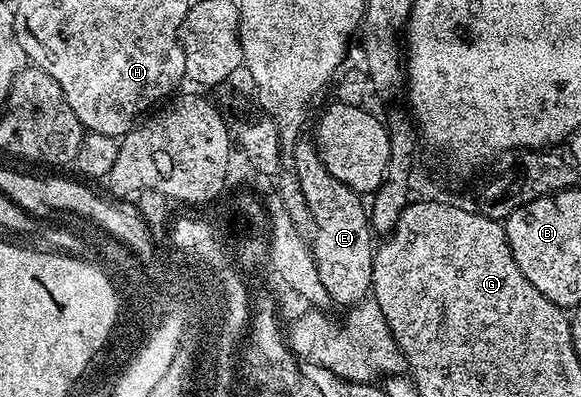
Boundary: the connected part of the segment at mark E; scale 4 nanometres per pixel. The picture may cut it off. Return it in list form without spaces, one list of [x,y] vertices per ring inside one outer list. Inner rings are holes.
[[[299,139],[296,143],[296,170],[300,188],[314,216],[317,232],[312,238],[312,252],[316,271],[320,271],[320,283],[324,283],[324,291],[328,291],[335,306],[349,307],[367,300],[374,283],[376,241],[373,241],[375,238],[363,198],[340,183],[332,171],[328,171],[313,140]]]

